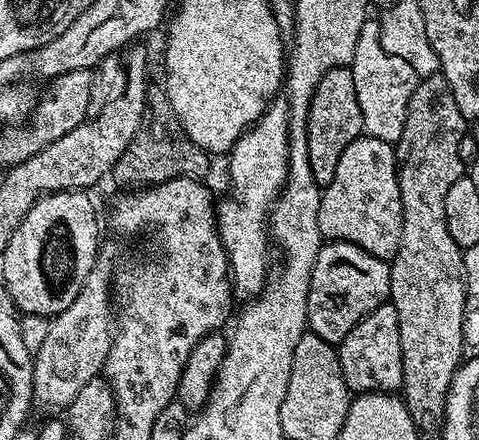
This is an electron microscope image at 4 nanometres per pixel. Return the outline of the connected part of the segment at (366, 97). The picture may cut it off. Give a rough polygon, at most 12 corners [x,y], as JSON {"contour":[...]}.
{"contour":[[365,19],[351,69],[363,134],[396,144],[418,77]]}

